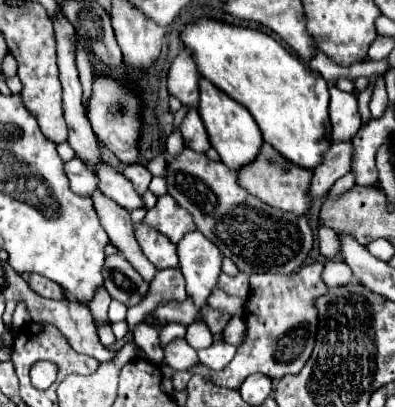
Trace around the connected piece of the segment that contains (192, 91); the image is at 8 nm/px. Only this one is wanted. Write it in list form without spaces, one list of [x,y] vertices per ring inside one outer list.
[[[188,50],[180,52],[168,72],[168,80],[166,80],[168,94],[178,98],[182,106],[186,106],[188,110],[196,108],[198,106],[198,78],[200,74],[196,70],[196,64],[192,64]]]

